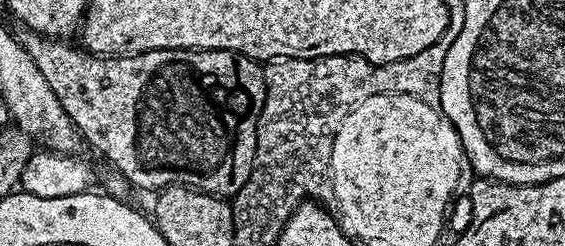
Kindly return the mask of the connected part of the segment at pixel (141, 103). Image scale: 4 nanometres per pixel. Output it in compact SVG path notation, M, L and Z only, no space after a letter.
M25 27L19 28L19 30L17 30L16 36L20 47L24 47L24 51L28 51L28 55L32 55L32 63L36 63L36 67L40 67L40 75L44 75L44 79L48 79L48 87L52 87L56 99L60 99L60 107L64 107L68 119L72 119L81 140L85 144L87 141L100 156L107 157L118 168L115 170L125 177L135 190L157 191L167 189L170 185L189 185L192 189L199 189L214 197L230 199L240 191L240 187L244 187L244 183L248 183L248 175L252 175L254 169L254 156L258 142L258 120L266 98L266 75L259 62L245 57L242 53L227 49L157 49L156 51L122 56L91 55L81 47L73 49L72 46L66 45L70 43L57 37L48 37L44 33L37 33Z

